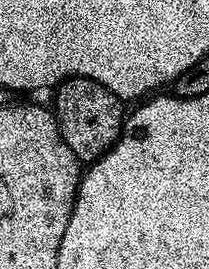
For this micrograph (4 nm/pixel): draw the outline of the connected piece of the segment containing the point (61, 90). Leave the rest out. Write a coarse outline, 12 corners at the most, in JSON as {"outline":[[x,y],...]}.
{"outline":[[71,76],[54,115],[81,162],[97,160],[124,129],[125,101]]}

